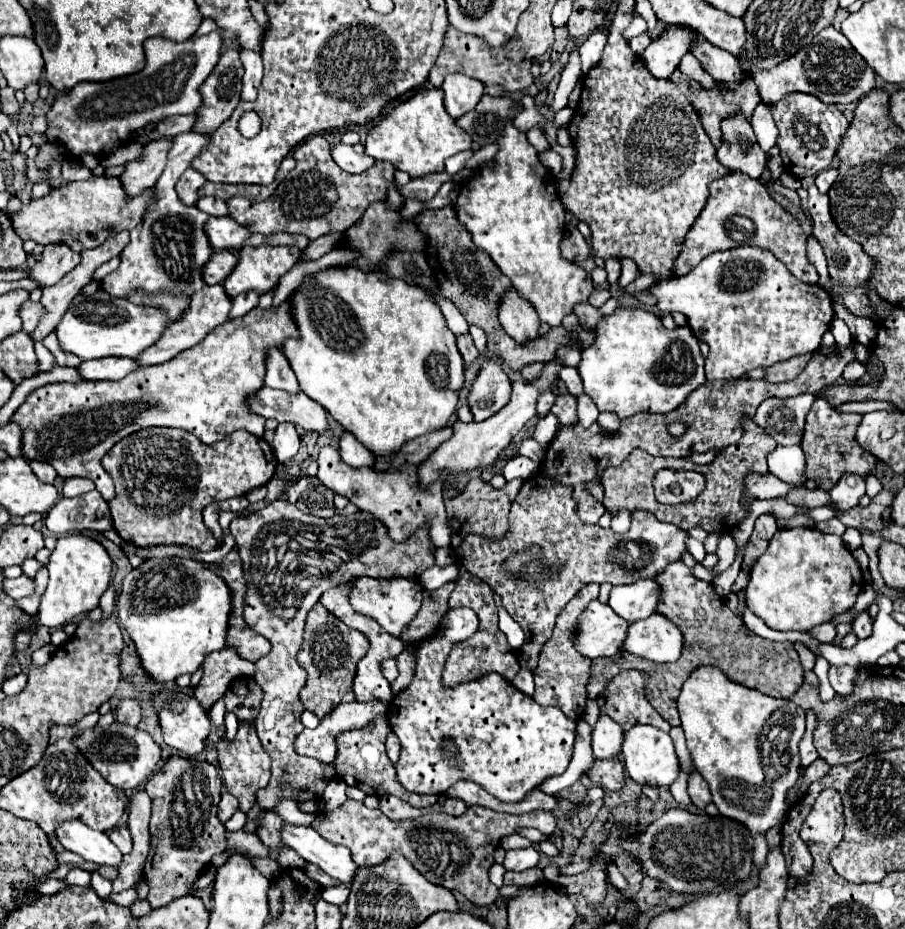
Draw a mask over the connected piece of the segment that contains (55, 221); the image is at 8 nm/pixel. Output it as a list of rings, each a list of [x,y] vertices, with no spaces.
[[[90,177],[86,181],[74,181],[74,183],[62,183],[54,187],[48,195],[40,199],[30,199],[28,205],[22,205],[16,213],[8,213],[14,231],[22,241],[32,239],[42,245],[56,245],[64,243],[76,253],[82,253],[84,249],[94,249],[106,241],[106,237],[112,237],[124,229],[134,229],[144,211],[150,203],[152,189],[146,189],[142,195],[130,199],[124,193],[124,187],[118,177]]]

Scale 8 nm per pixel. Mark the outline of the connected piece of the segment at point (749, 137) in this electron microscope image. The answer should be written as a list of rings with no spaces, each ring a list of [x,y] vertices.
[[[734,117],[722,121],[724,143],[720,145],[716,157],[718,161],[730,169],[744,173],[752,179],[760,179],[766,165],[766,153],[758,147],[752,127],[744,117]]]

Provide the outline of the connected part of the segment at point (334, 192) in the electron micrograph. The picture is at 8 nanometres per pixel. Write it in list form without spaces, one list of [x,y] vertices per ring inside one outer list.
[[[312,135],[306,141],[302,141],[292,157],[296,159],[296,167],[288,173],[288,177],[276,187],[270,199],[266,201],[254,201],[246,197],[230,197],[226,201],[228,205],[228,217],[232,217],[238,225],[246,227],[250,233],[300,233],[308,239],[318,239],[328,233],[346,231],[348,227],[356,225],[364,211],[380,199],[386,199],[388,187],[394,185],[400,195],[406,199],[416,201],[432,201],[442,183],[454,181],[452,175],[446,171],[436,175],[426,175],[420,179],[410,179],[406,185],[394,183],[394,167],[387,161],[376,160],[375,164],[367,172],[351,175],[342,171],[330,155],[330,143],[322,135]]]

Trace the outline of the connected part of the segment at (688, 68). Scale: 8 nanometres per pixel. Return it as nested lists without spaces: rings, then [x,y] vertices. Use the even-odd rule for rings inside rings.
[[[686,53],[686,57],[682,57],[682,61],[678,65],[678,71],[682,71],[684,75],[688,75],[690,79],[694,79],[696,83],[700,83],[706,89],[714,87],[714,79],[700,67],[698,59],[692,53]]]

